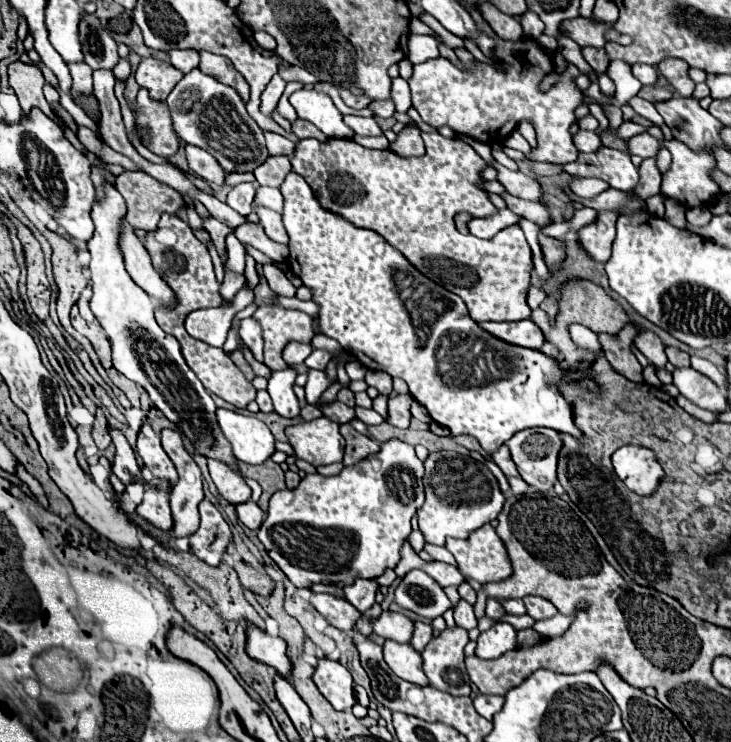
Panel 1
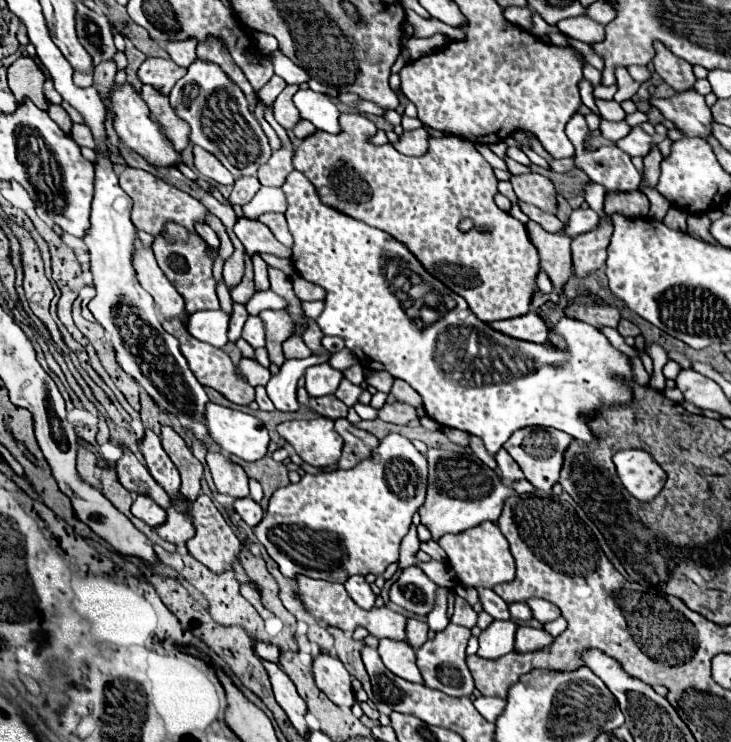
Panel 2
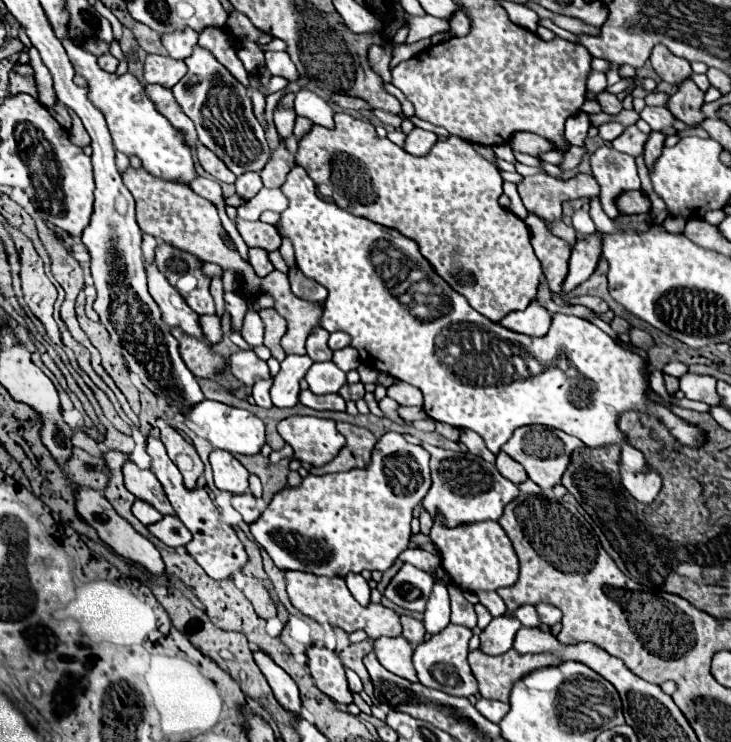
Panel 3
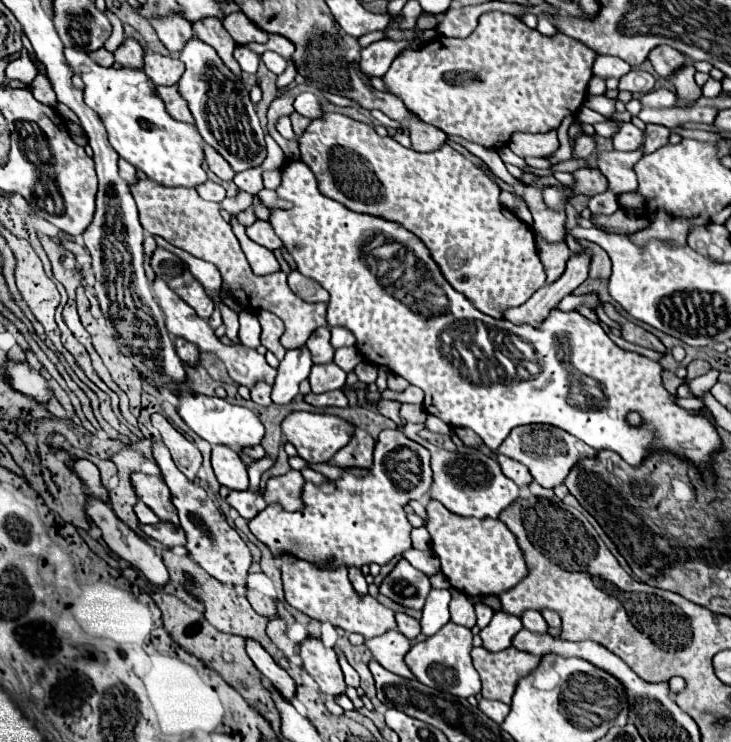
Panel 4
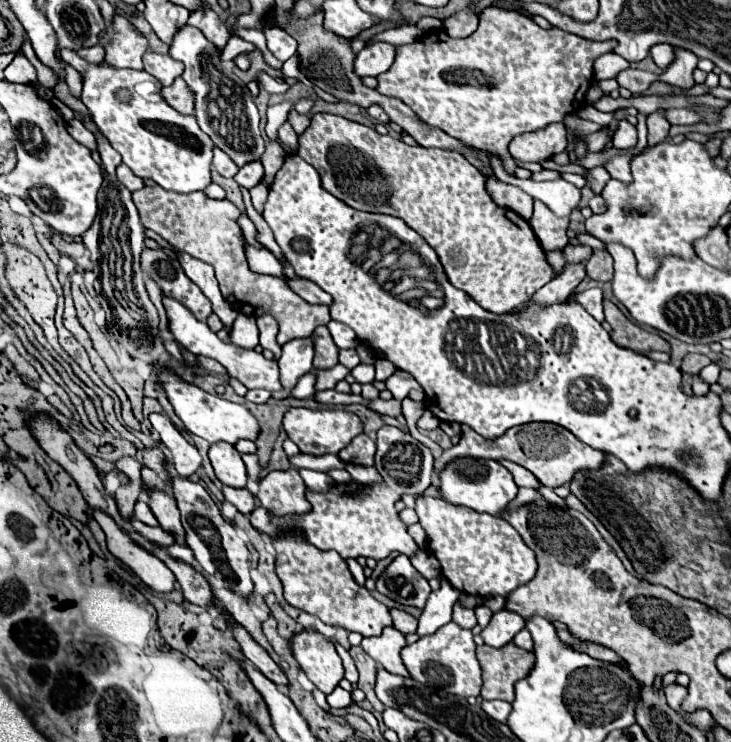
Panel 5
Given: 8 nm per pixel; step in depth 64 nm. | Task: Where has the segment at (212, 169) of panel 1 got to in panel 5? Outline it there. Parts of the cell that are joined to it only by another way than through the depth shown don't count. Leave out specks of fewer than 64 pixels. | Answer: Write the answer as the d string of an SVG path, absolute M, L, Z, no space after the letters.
M214 146L212 166L216 168L216 172L218 172L222 178L232 178L232 176L238 172L238 166L236 166L220 148L216 148L216 146Z

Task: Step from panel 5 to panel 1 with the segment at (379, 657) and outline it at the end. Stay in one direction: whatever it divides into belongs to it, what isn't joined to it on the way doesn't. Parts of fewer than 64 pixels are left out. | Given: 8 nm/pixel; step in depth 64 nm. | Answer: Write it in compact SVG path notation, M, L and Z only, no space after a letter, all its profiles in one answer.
M386 640L384 642L384 660L402 680L416 686L428 686L426 674L422 672L422 656L410 644L400 644Z

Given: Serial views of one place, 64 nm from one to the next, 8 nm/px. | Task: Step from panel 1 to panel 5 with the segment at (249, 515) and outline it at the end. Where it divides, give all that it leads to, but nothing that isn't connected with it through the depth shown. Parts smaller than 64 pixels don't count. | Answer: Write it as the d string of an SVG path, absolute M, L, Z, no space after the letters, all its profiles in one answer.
M224 486L224 498L230 502L230 504L234 504L236 508L238 508L238 512L242 512L242 514L252 514L252 510L256 508L256 496L250 492L250 490L246 490L246 488L230 488L230 486Z

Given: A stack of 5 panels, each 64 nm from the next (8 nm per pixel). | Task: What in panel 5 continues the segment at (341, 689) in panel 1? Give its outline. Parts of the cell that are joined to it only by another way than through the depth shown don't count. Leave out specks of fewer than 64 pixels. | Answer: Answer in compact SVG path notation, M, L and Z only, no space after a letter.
M300 632L292 640L292 652L294 652L294 658L300 662L302 670L308 674L308 678L324 694L330 694L344 678L340 656L334 644L324 640L322 634Z

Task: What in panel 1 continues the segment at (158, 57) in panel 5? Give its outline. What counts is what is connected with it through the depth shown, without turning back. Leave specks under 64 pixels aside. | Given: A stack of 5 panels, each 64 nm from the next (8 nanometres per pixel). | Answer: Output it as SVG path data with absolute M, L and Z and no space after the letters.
M146 58L136 70L136 82L140 88L146 88L154 100L166 100L178 80L184 76L172 64L156 58Z

